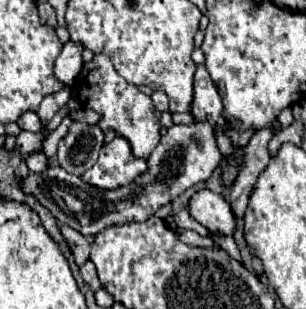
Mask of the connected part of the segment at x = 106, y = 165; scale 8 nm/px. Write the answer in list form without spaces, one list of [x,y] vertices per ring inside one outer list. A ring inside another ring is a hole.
[[[115,136],[111,144],[103,146],[95,166],[81,178],[91,186],[113,190],[131,184],[143,172],[147,172],[147,160],[135,158],[131,154],[131,144],[127,142],[127,138]]]

